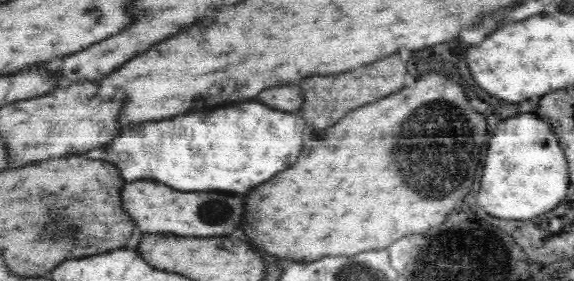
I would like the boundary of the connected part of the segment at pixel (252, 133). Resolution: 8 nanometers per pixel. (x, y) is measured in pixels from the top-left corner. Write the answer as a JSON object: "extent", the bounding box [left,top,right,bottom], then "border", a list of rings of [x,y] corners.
{"extent":[81,102,303,194],"border":[[[241,102],[237,106],[227,106],[213,112],[193,112],[165,118],[159,122],[143,121],[133,128],[125,128],[123,133],[105,147],[93,148],[81,154],[91,160],[109,162],[119,168],[125,180],[161,180],[175,190],[197,192],[197,190],[227,190],[243,194],[253,190],[257,184],[277,176],[297,162],[303,150],[303,117],[299,112],[279,112],[267,108],[259,102]]]}

